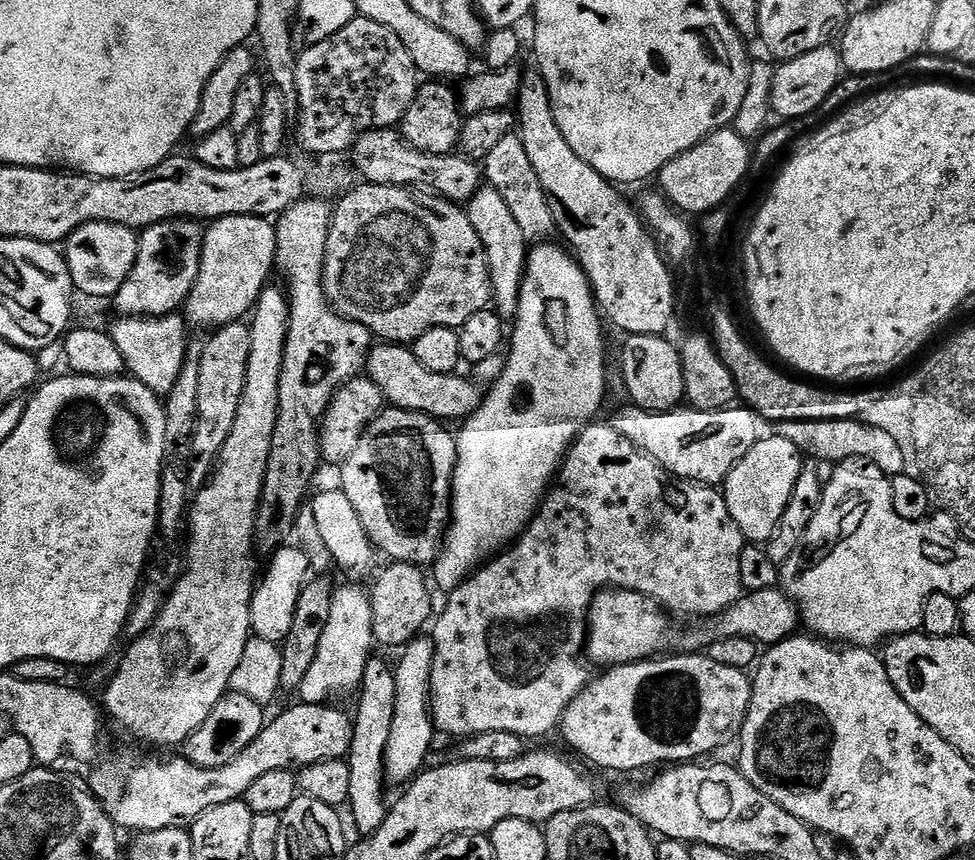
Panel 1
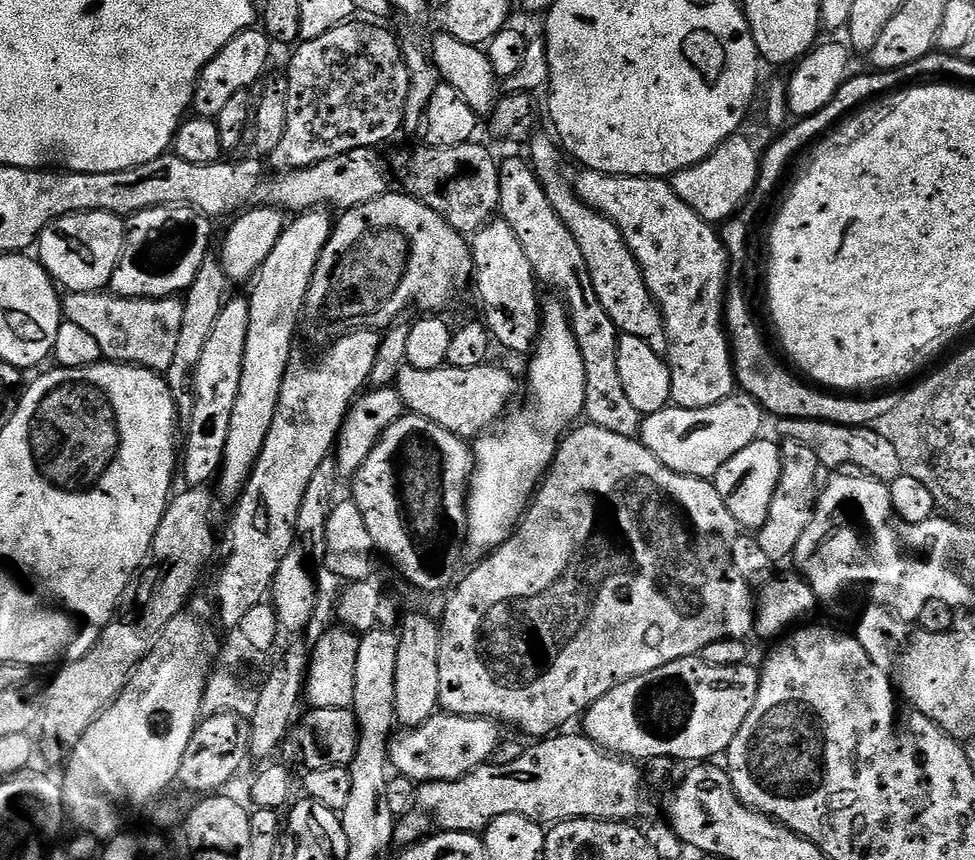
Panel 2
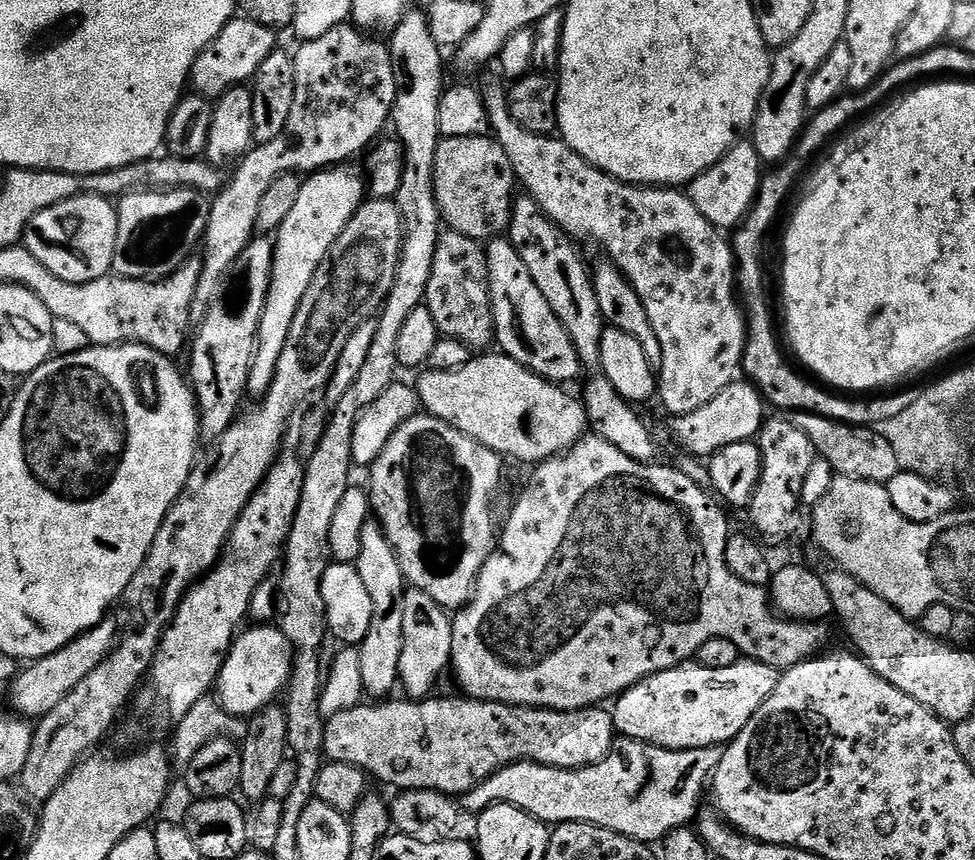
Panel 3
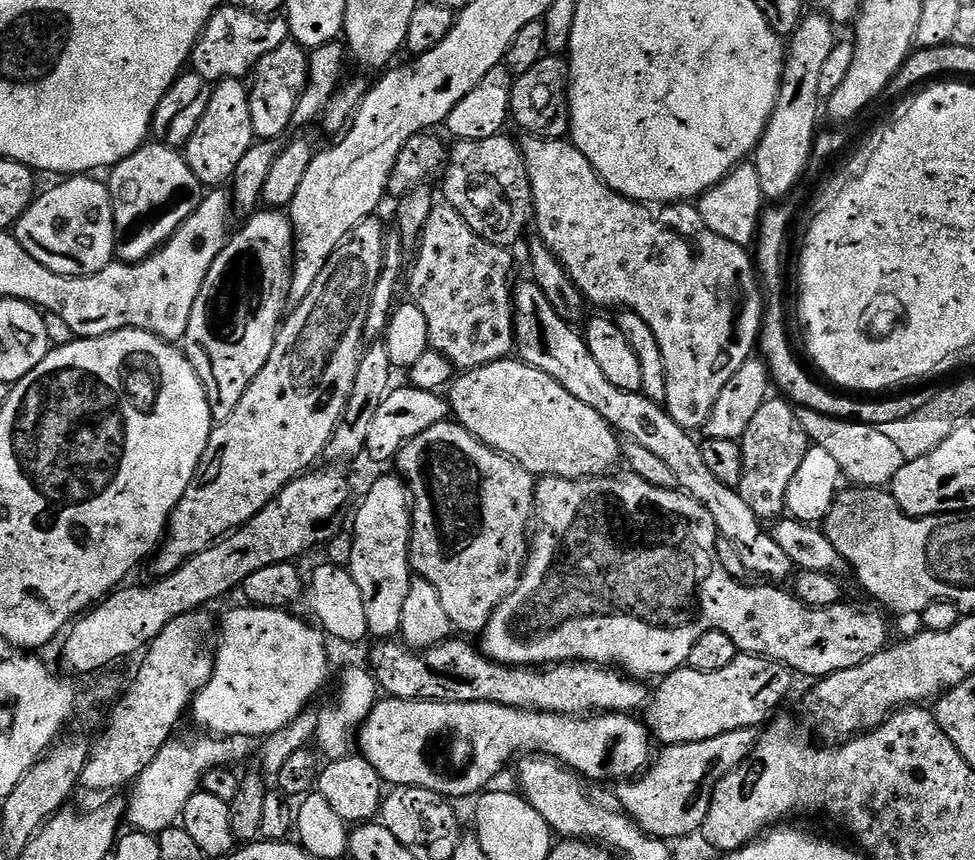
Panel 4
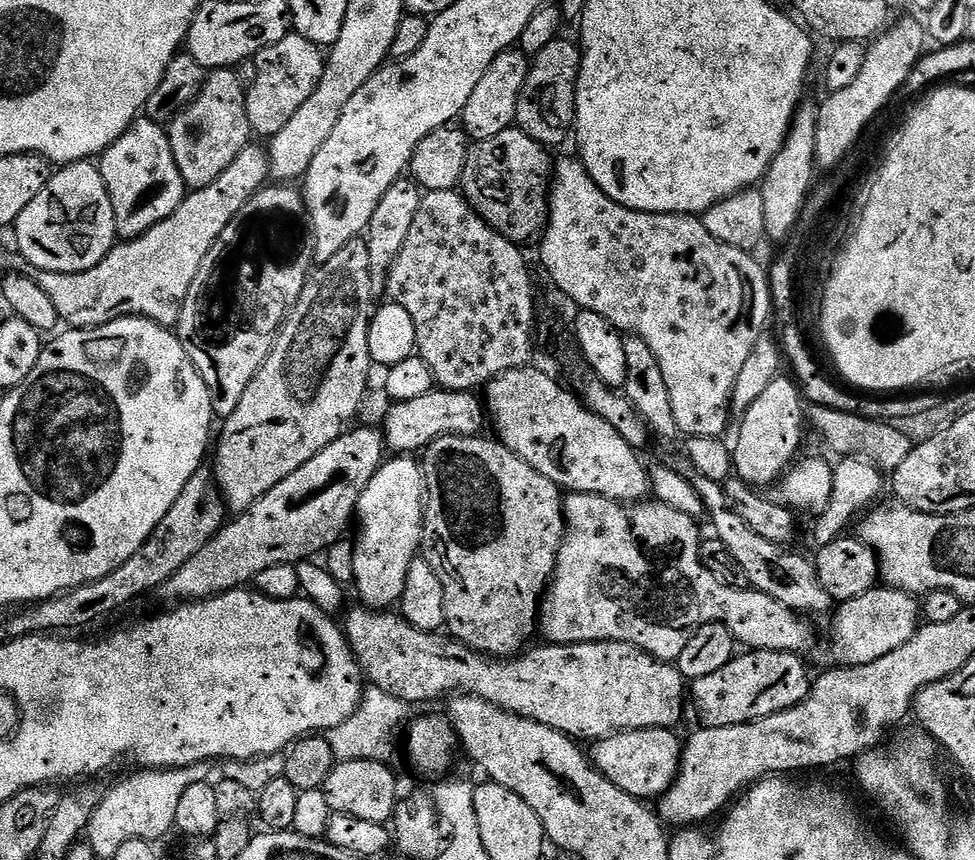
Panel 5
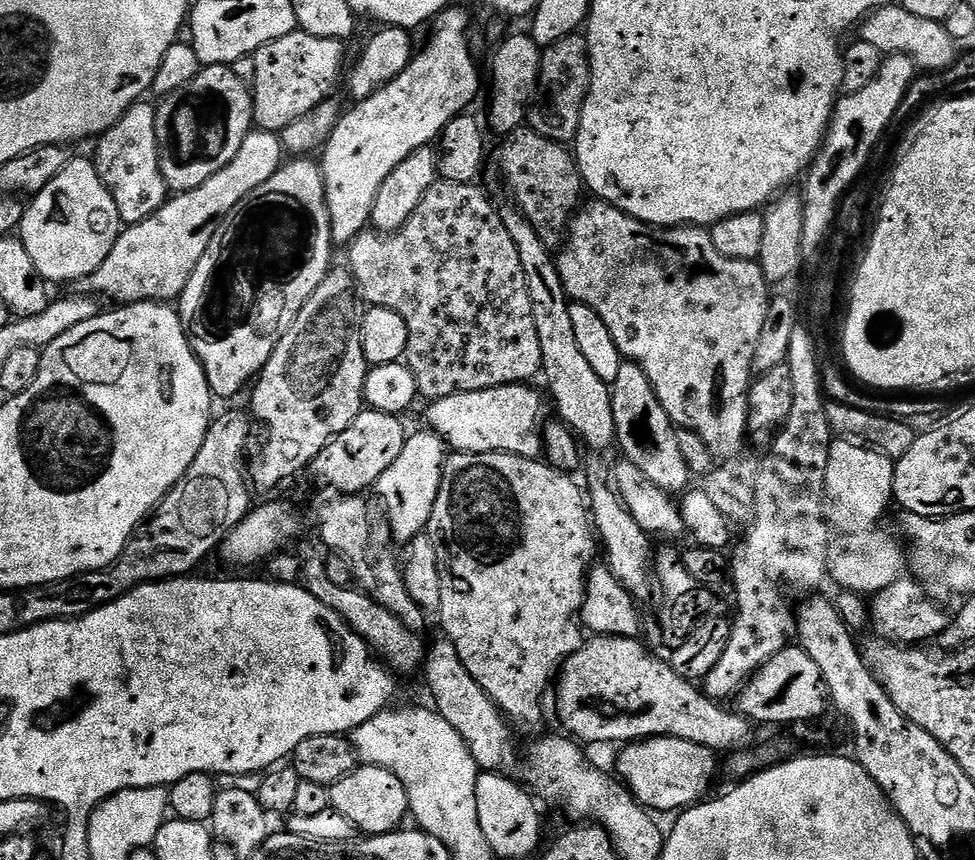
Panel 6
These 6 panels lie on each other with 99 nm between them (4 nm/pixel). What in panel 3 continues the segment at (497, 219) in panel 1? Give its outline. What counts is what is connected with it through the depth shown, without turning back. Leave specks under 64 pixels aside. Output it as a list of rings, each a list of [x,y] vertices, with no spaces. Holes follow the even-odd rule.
[[[497,238],[487,241],[486,262],[488,263],[490,302],[492,303],[494,330],[496,331],[494,340],[497,345],[500,343],[499,351],[503,355],[514,358],[514,362],[526,366],[542,379],[551,380],[554,384],[568,386],[571,380],[578,379],[582,365],[574,350],[574,342],[570,338],[570,334],[566,334],[558,314],[554,314],[554,310],[550,310],[550,302],[546,302],[542,290],[538,290],[537,284],[534,283],[534,277],[530,275],[530,270],[526,270],[526,262],[522,262],[522,254],[518,254],[518,250],[514,250],[514,246],[507,238]]]

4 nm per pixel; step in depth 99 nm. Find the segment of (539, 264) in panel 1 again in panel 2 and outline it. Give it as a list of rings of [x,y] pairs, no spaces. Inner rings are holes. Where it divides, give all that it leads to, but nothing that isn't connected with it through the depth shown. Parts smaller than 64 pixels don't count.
[[[553,298],[553,300],[543,301],[540,309],[540,338],[530,359],[532,361],[528,364],[528,392],[532,395],[532,408],[518,412],[511,411],[503,417],[502,425],[504,426],[497,436],[481,435],[474,444],[472,483],[468,485],[468,530],[466,533],[466,556],[467,559],[469,556],[472,562],[483,560],[489,552],[501,548],[511,538],[525,510],[531,504],[532,497],[536,495],[540,481],[548,473],[562,434],[567,433],[577,423],[576,416],[578,418],[584,416],[586,366],[582,362],[582,350],[578,348],[578,342],[574,338],[572,323],[563,300]]]

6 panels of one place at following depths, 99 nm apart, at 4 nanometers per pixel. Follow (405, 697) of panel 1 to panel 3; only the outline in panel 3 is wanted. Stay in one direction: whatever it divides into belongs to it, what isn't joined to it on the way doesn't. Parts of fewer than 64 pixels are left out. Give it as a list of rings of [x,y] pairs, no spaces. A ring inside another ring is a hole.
[[[412,588],[405,591],[402,606],[402,658],[400,659],[399,687],[404,688],[403,695],[413,701],[431,697],[443,672],[449,671],[452,663],[452,616],[430,594],[422,594],[422,590]]]

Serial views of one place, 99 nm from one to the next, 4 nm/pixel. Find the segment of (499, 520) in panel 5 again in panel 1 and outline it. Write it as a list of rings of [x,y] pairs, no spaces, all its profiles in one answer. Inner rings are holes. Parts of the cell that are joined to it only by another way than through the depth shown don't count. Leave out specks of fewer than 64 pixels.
[[[385,407],[370,422],[370,426],[358,438],[354,454],[339,465],[339,487],[350,498],[362,526],[367,530],[373,549],[389,561],[417,566],[435,564],[444,543],[444,533],[450,523],[452,500],[452,474],[456,469],[456,436],[448,433],[443,423],[424,416],[420,412],[407,412],[404,408]]]

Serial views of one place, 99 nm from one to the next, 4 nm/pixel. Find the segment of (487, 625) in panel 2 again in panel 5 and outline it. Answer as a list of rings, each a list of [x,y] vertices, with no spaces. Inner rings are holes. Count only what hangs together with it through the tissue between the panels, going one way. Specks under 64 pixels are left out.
[[[574,492],[563,497],[564,541],[556,555],[556,573],[540,601],[538,632],[549,644],[585,644],[617,640],[650,653],[656,660],[674,662],[686,642],[707,624],[724,624],[745,649],[805,654],[816,644],[813,621],[782,606],[770,594],[723,584],[706,567],[700,554],[702,535],[697,517],[682,514],[659,502],[632,502],[625,506],[598,494]],[[877,586],[862,594],[862,598],[843,601],[832,618],[832,656],[835,663],[856,668],[866,662],[878,662],[878,658],[894,654],[898,646],[906,646],[921,626],[922,604],[911,592]]]

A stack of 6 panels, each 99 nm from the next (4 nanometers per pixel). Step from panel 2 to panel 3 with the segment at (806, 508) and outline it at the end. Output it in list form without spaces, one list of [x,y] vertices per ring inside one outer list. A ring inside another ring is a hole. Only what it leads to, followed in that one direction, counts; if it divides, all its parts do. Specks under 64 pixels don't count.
[[[786,418],[765,419],[758,443],[762,474],[747,506],[746,515],[752,519],[757,537],[765,541],[788,540],[800,528],[800,499],[804,496],[804,483],[807,482],[812,467],[818,464],[816,447],[814,442],[810,442],[810,438],[806,438],[806,434],[802,434],[802,430],[798,430],[798,426],[794,426]]]

